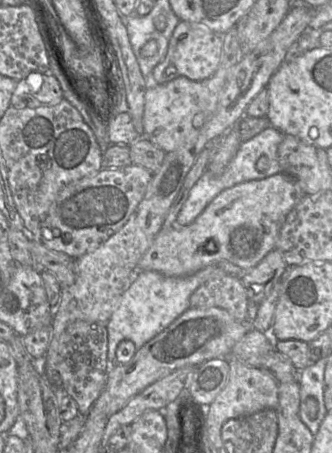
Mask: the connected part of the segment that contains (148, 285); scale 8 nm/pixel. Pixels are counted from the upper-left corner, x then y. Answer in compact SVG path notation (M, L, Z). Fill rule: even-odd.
M208 266L192 275L183 277L169 277L155 271L138 272L106 322L109 364L118 363L116 348L121 341L130 340L137 349L140 348L190 307L190 298L199 286L214 276L225 273L218 266Z

